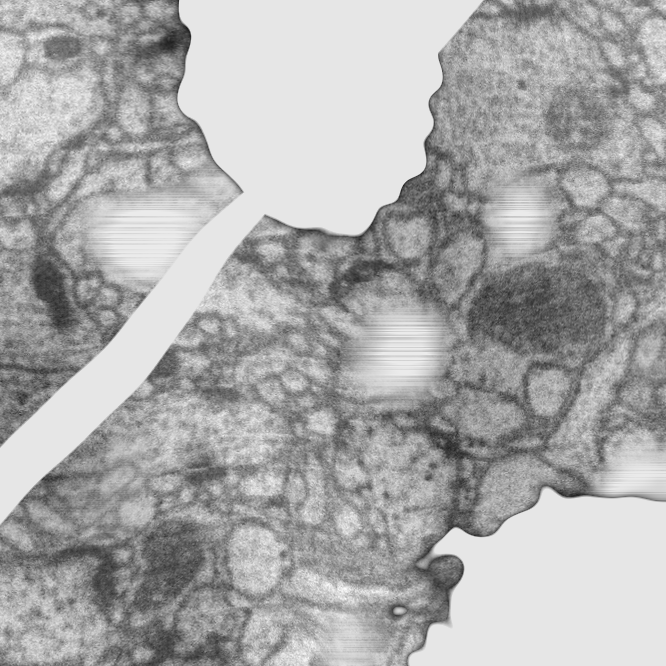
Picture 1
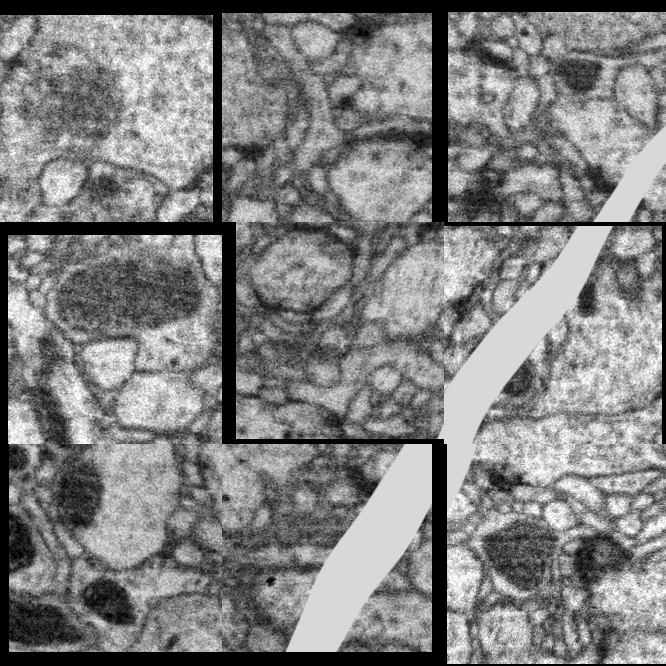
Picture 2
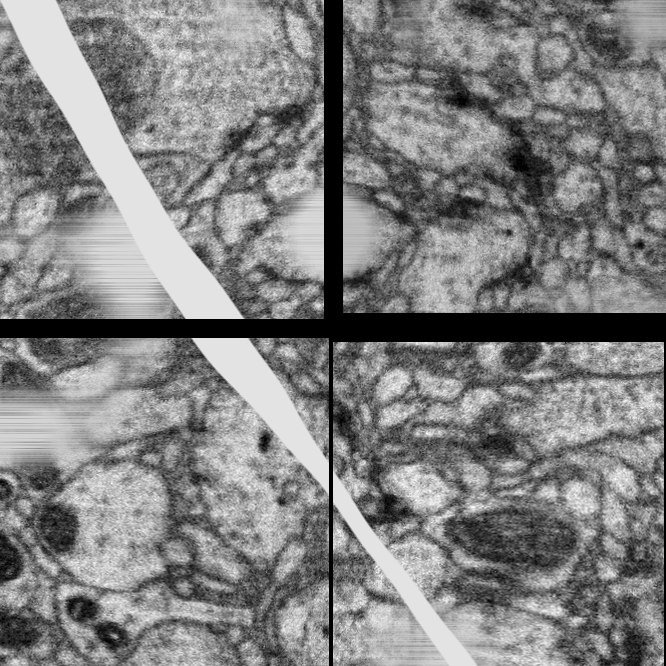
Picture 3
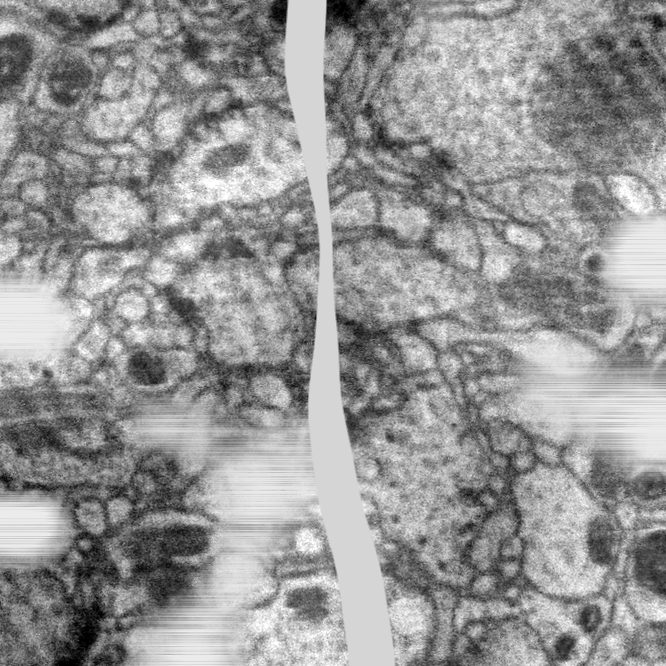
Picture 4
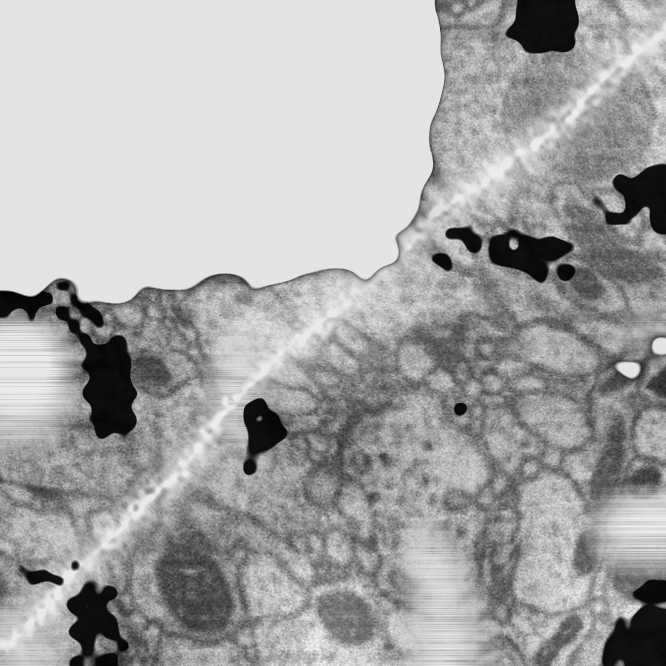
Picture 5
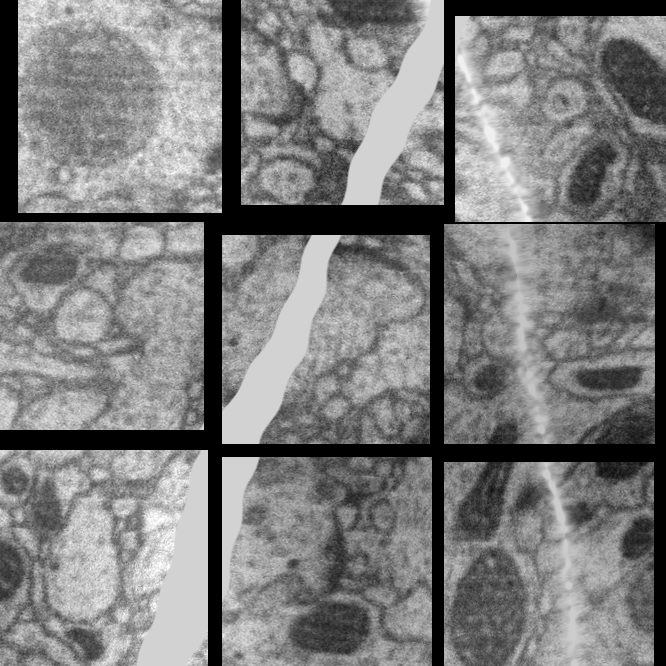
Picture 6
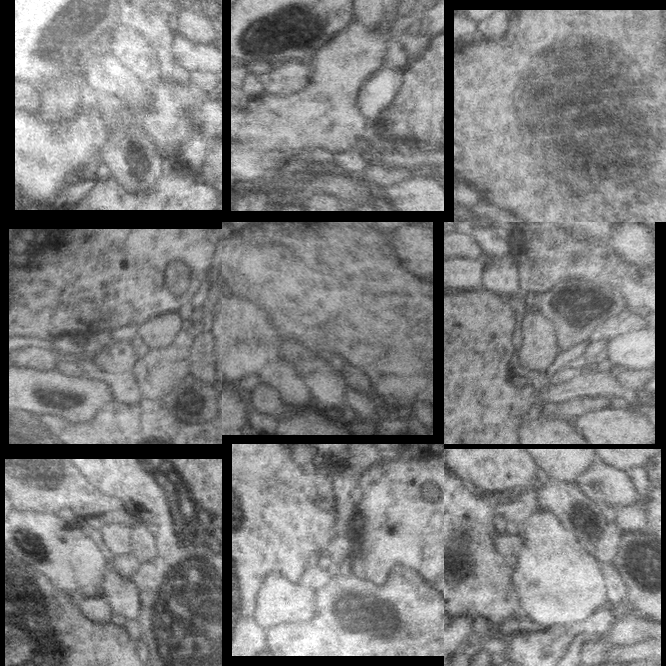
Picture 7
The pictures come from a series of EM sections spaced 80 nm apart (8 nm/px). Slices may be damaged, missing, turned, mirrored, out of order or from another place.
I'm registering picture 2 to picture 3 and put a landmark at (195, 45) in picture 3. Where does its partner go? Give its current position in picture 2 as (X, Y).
(162, 76)

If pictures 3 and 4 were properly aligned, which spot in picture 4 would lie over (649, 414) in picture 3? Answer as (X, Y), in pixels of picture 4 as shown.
(15, 437)

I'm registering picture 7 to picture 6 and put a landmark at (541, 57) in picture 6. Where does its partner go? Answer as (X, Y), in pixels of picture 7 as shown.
(158, 14)

